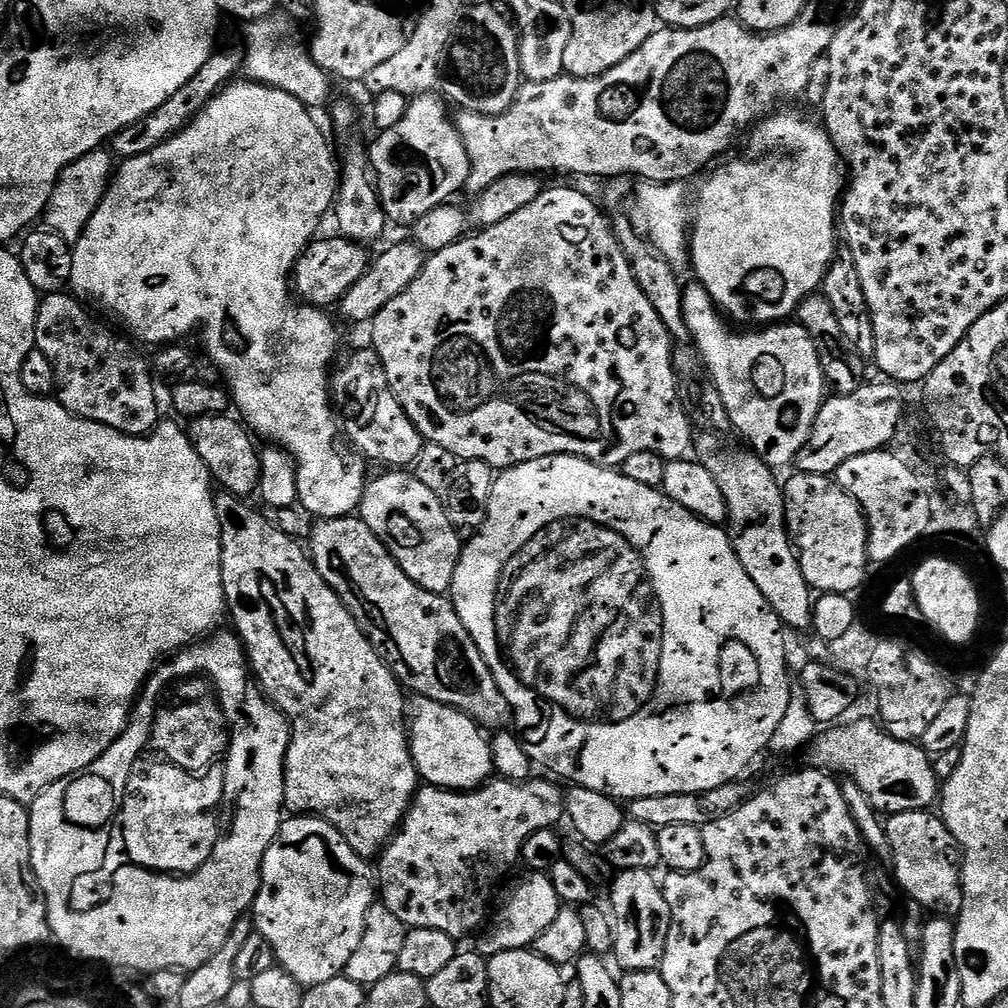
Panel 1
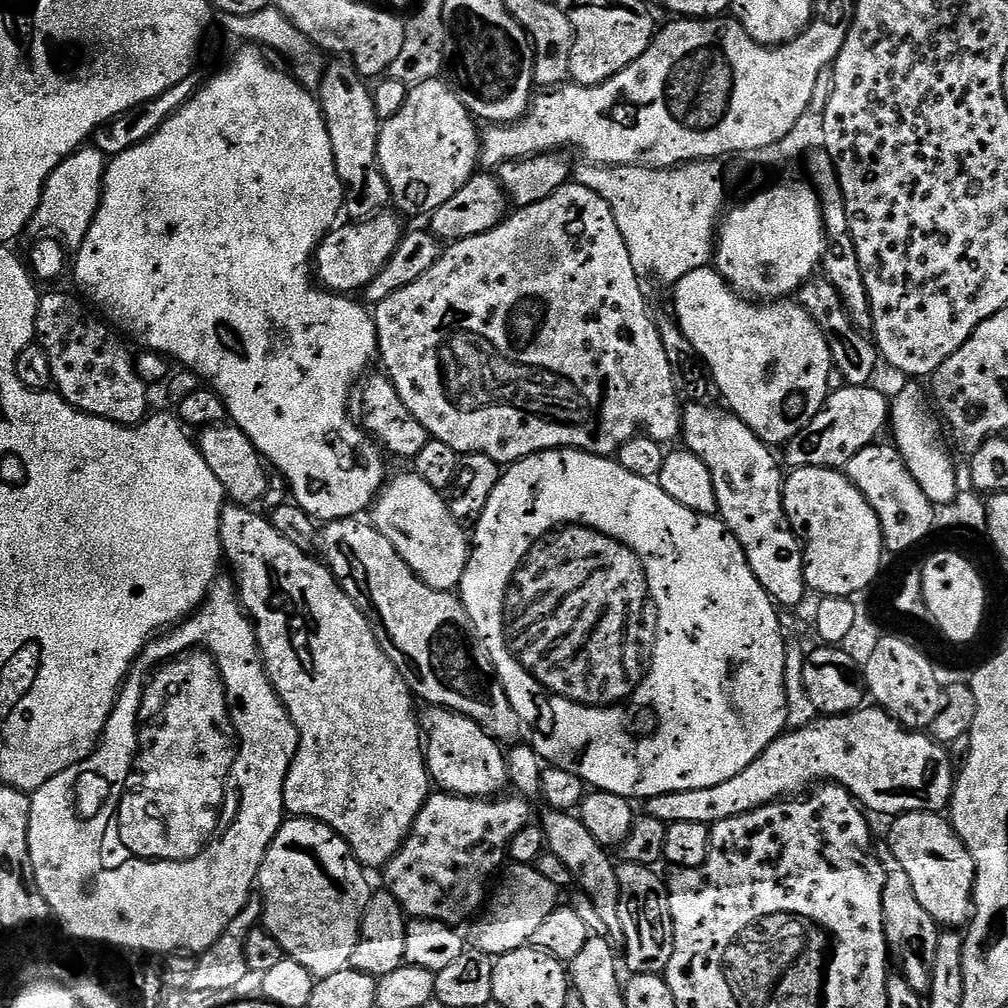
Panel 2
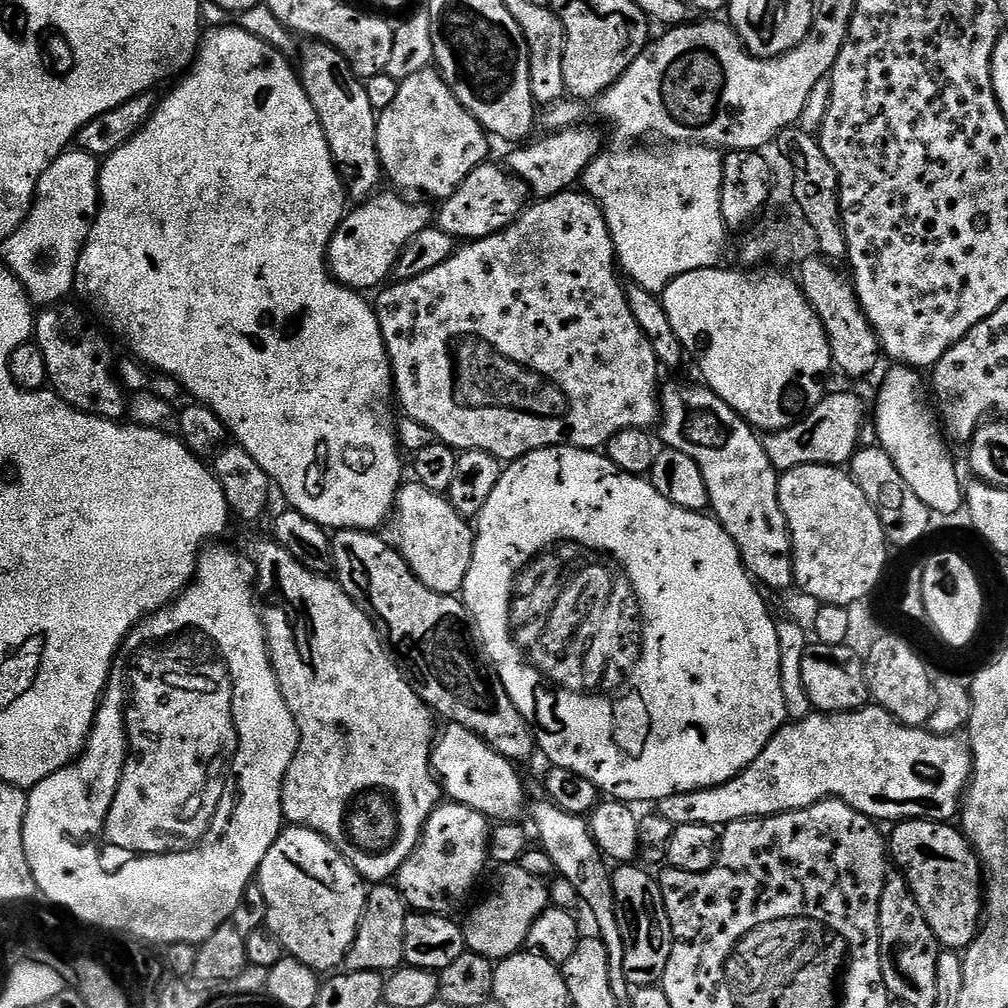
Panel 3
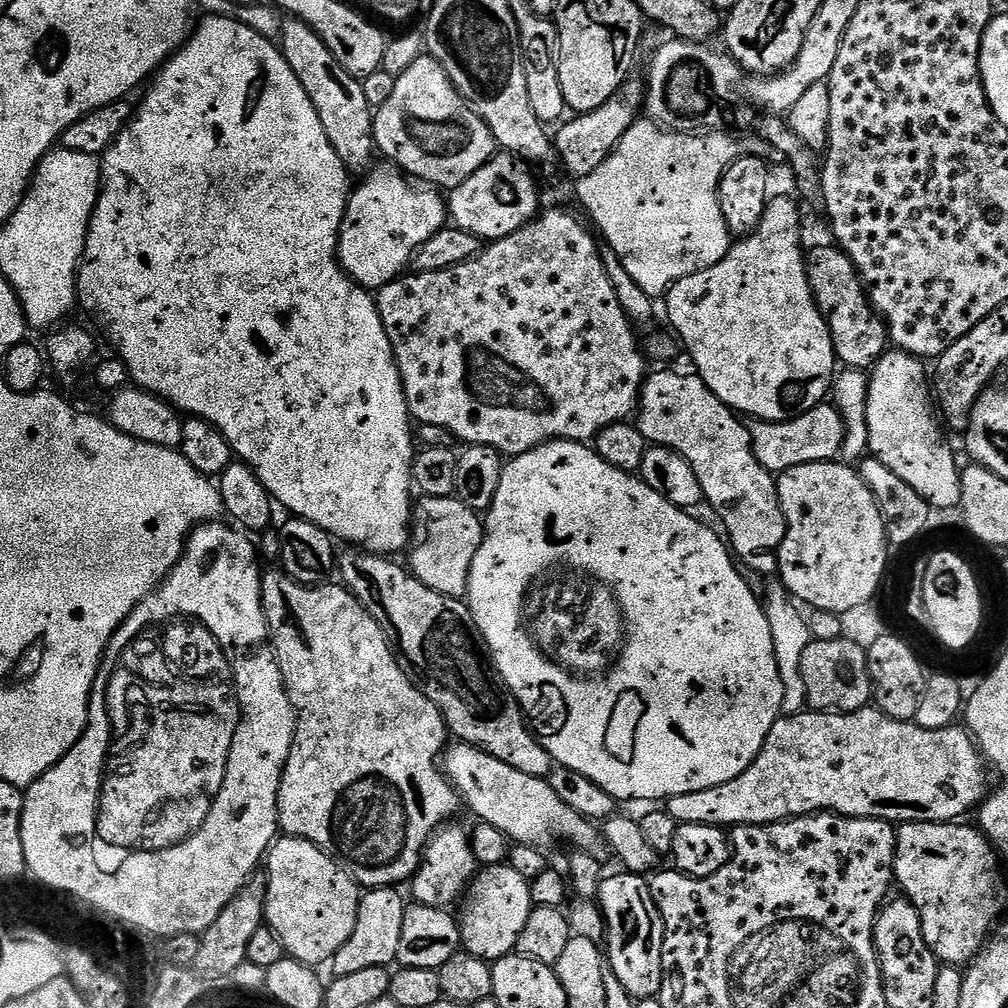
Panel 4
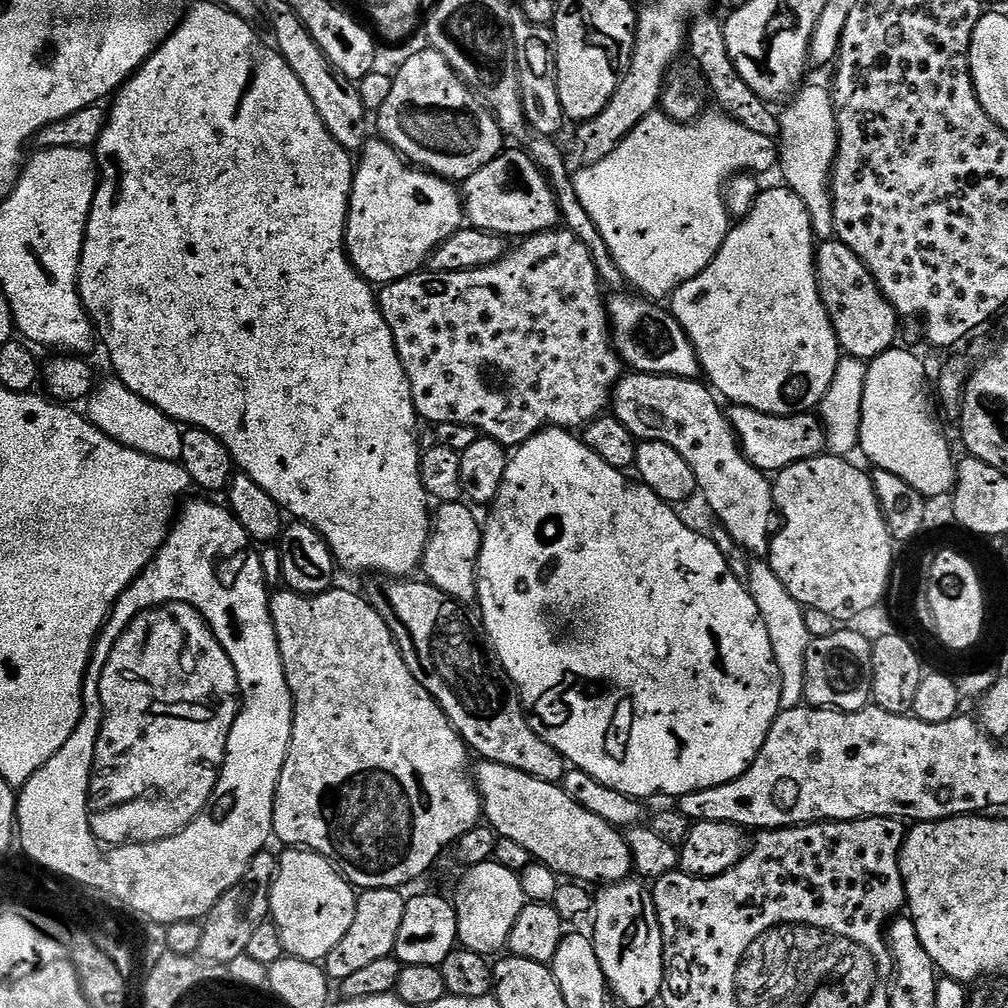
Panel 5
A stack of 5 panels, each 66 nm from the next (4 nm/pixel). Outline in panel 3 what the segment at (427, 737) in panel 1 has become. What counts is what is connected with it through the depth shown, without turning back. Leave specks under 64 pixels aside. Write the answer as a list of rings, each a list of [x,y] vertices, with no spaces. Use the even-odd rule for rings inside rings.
[[[449,723],[448,733],[432,745],[432,770],[449,801],[470,806],[492,822],[516,822],[526,804],[526,784],[516,773],[517,765],[495,752],[470,730]]]

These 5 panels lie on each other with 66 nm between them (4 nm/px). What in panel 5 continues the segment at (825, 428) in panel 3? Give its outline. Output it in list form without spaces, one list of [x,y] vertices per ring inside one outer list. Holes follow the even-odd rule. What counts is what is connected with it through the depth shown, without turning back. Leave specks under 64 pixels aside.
[[[741,404],[729,407],[726,413],[739,437],[744,456],[758,471],[765,474],[779,474],[783,468],[819,456],[829,447],[828,433],[821,417],[816,414],[775,416]]]

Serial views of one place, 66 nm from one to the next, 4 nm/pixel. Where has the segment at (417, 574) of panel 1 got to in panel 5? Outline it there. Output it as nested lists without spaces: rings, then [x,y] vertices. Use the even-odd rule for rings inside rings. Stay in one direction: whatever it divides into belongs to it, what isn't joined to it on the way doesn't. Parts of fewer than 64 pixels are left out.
[[[467,503],[440,504],[432,516],[432,535],[428,539],[428,545],[424,551],[422,572],[425,572],[427,583],[432,584],[438,590],[442,590],[453,600],[459,600],[461,604],[468,606],[476,599],[476,563],[482,550],[484,530],[481,521],[476,521],[476,516]]]

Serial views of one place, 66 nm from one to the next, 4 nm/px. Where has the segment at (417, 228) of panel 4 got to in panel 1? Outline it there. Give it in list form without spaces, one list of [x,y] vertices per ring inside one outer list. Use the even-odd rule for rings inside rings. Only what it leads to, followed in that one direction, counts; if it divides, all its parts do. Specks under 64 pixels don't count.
[[[333,234],[329,240],[320,239],[313,239],[304,249],[304,253],[296,261],[296,271],[292,273],[291,281],[295,295],[305,305],[327,309],[339,302],[346,290],[350,290],[350,286],[354,286],[354,282],[362,278],[362,274],[368,269],[370,255],[368,256],[369,249],[365,245],[345,240],[339,234]]]

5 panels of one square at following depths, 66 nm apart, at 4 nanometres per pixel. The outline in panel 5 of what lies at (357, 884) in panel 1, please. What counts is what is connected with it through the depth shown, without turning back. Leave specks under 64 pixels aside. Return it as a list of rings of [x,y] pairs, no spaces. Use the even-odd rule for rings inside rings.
[[[288,848],[279,853],[276,876],[272,880],[270,920],[278,926],[278,934],[282,934],[285,953],[300,960],[327,960],[334,946],[346,938],[350,922],[354,922],[357,895],[357,889],[340,871],[316,852]]]

